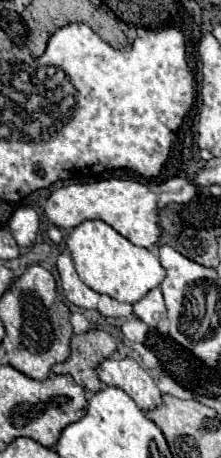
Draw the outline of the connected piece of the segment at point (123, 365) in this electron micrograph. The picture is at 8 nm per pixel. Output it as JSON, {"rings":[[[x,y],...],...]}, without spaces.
{"rings":[[[106,359],[98,365],[98,377],[106,385],[126,391],[142,411],[154,409],[162,403],[162,393],[154,379],[134,359]]]}

